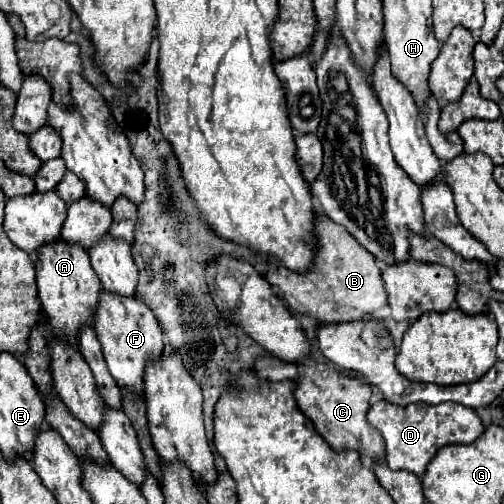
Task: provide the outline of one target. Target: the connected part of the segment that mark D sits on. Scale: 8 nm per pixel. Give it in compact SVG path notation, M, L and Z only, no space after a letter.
M380 400L370 406L368 410L368 422L380 430L384 442L386 442L386 462L392 470L408 470L416 476L422 476L426 470L426 464L432 460L438 448L446 444L468 444L474 442L482 432L482 420L478 414L462 404L444 402L438 406L430 404L408 404L408 406L396 406L386 400Z

